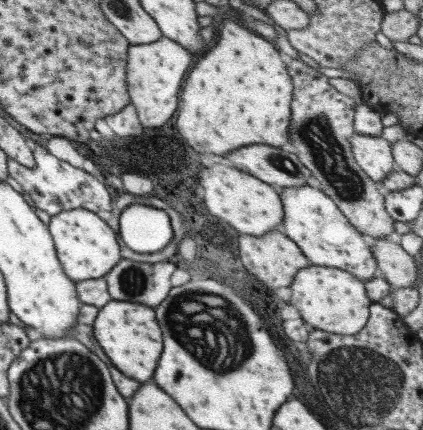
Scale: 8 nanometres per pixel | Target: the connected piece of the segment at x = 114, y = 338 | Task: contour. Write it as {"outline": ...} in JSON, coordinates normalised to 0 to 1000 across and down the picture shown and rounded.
{"outline":[[[260,695],[255,707],[246,707],[232,721],[217,772],[222,772],[232,805],[260,833],[270,856],[284,860],[293,874],[326,884],[326,888],[350,884],[359,874],[369,856],[369,837],[378,833],[378,814],[383,814],[383,781],[364,744],[359,716],[345,716],[336,707],[274,702]]]}

